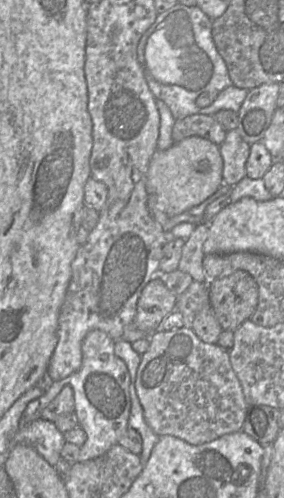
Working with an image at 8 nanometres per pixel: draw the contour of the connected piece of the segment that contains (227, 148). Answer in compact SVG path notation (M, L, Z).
M233 129L226 132L219 149L223 159L223 183L234 186L246 177L245 165L250 154L250 144L243 140L237 129Z

